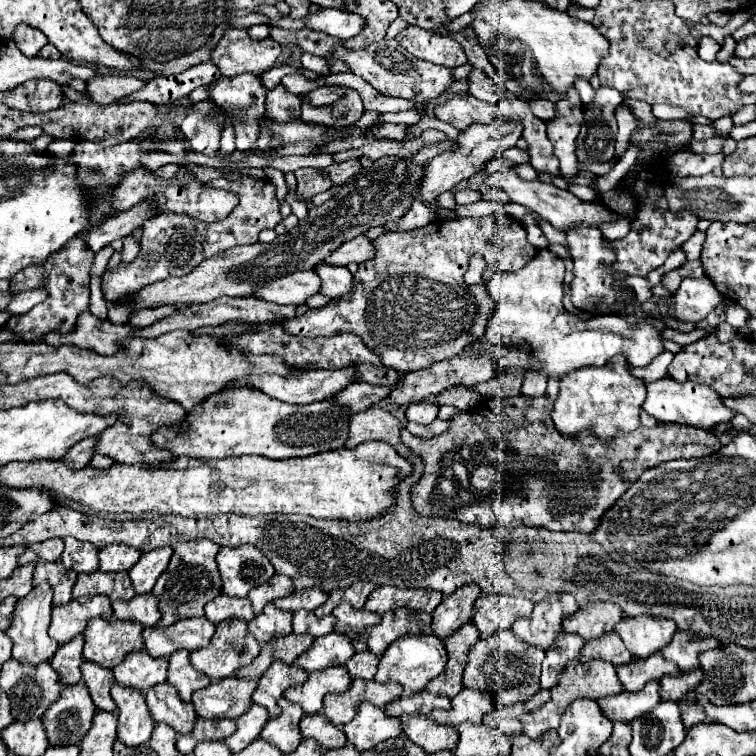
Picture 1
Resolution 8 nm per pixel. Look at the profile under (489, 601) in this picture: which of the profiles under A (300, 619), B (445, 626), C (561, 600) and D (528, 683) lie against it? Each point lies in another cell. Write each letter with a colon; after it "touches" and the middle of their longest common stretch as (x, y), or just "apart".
A: apart
B: touches (474, 607)
C: touches (522, 617)
D: touches (495, 631)

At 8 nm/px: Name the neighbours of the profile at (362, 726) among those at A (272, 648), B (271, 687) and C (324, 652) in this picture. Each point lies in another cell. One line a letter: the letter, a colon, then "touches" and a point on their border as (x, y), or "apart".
A: apart
B: apart
C: apart

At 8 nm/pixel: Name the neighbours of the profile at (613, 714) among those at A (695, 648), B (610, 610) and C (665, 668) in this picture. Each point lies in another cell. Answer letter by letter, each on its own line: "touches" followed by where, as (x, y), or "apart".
A: apart
B: apart
C: touches (643, 688)

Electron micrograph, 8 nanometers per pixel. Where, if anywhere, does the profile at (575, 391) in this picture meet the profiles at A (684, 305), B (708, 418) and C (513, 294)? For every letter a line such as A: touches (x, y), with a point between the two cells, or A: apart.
A: apart
B: touches (645, 396)
C: touches (597, 367)

